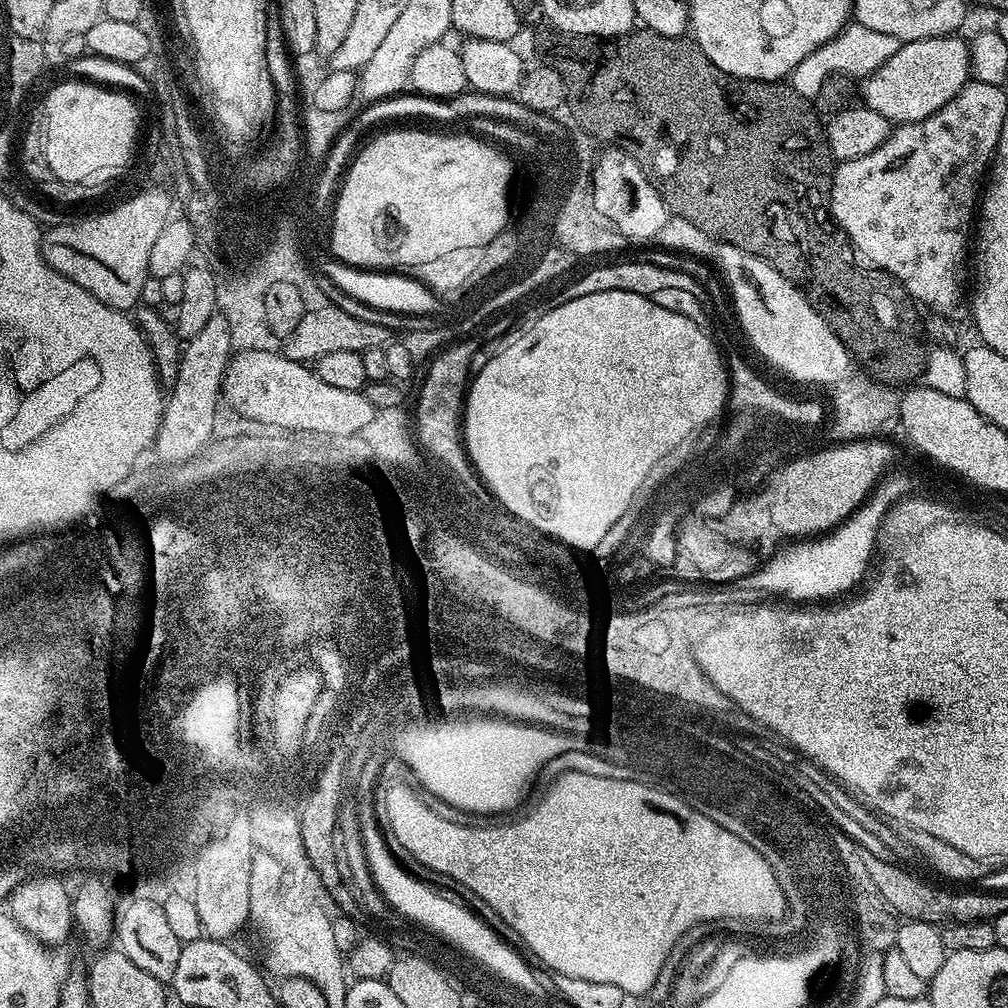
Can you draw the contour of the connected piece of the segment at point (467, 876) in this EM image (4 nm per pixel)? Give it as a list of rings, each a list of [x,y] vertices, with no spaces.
[[[562,772],[555,777],[556,780],[548,788],[548,793],[537,802],[536,808],[529,810],[525,816],[520,816],[517,820],[512,820],[509,824],[488,824],[485,828],[475,828],[472,824],[455,824],[452,820],[447,820],[444,816],[439,816],[432,808],[427,808],[414,793],[411,792],[409,785],[407,783],[402,786],[394,786],[393,788],[387,789],[383,794],[384,796],[384,812],[388,815],[389,824],[386,828],[389,832],[392,831],[391,839],[395,843],[406,846],[406,849],[421,863],[422,866],[428,866],[433,870],[438,870],[439,873],[446,874],[446,878],[453,880],[456,885],[461,889],[465,888],[465,893],[471,894],[475,899],[486,902],[493,910],[500,915],[502,922],[506,922],[506,926],[514,926],[514,930],[518,930],[518,934],[522,938],[525,948],[528,949],[529,953],[533,957],[537,956],[541,960],[543,967],[545,969],[551,970],[553,972],[561,972],[564,975],[568,975],[570,978],[574,979],[584,979],[586,982],[602,982],[609,983],[613,986],[618,986],[622,991],[637,994],[648,994],[652,991],[653,984],[658,978],[658,972],[662,967],[663,962],[666,960],[667,954],[670,952],[671,948],[678,942],[678,938],[682,934],[686,933],[695,924],[704,924],[708,921],[718,922],[718,920],[754,920],[754,922],[760,922],[766,916],[771,916],[780,912],[781,898],[779,888],[776,887],[776,881],[772,879],[772,874],[767,868],[767,864],[764,864],[760,857],[756,856],[755,852],[752,852],[748,845],[740,843],[740,840],[736,840],[735,836],[730,836],[728,833],[724,832],[724,829],[716,828],[716,825],[708,823],[708,818],[706,814],[698,814],[698,810],[694,810],[690,805],[685,802],[685,800],[679,800],[674,794],[670,794],[663,788],[656,787],[655,784],[645,783],[644,781],[625,780],[623,778],[598,778],[595,774],[582,774],[581,772]]]

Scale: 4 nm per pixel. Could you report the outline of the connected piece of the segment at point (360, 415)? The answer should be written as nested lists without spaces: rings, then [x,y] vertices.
[[[244,350],[233,355],[221,391],[226,404],[242,417],[290,434],[318,435],[334,440],[354,438],[376,413],[363,391],[329,386],[309,365],[292,361],[279,351]]]

